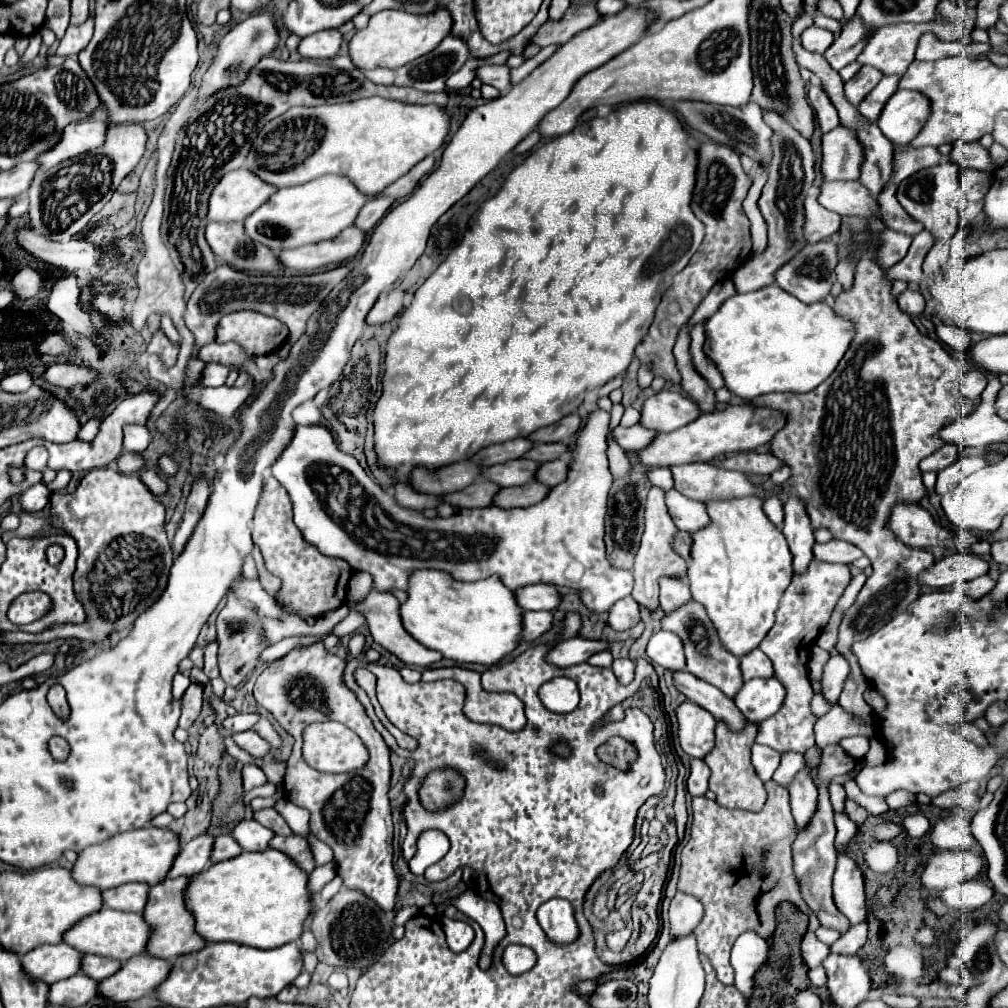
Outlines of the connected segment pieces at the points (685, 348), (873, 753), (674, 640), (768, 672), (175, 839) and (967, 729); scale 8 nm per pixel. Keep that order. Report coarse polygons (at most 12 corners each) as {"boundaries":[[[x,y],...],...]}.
{"boundaries":[[[689,326],[673,348],[681,388],[701,412],[715,410],[713,388],[695,370]],[[871,740],[865,756],[867,766],[877,766],[885,760],[887,750],[879,740]],[[657,632],[647,644],[651,662],[685,670],[683,642]],[[759,648],[741,658],[745,680],[771,678],[773,666]],[[145,826],[85,848],[79,884],[153,886],[181,852],[177,832]],[[961,724],[957,732],[971,744],[987,746],[989,738],[975,724]]]}

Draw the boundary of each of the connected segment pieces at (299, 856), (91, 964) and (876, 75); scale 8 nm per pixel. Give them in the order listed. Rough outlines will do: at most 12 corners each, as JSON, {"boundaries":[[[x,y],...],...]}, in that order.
{"boundaries":[[[279,836],[271,848],[285,852],[305,872],[313,872],[307,836]],[[83,956],[81,972],[95,980],[109,978],[119,970],[119,960]],[[873,66],[845,82],[845,96],[853,106],[877,86],[883,74]]]}

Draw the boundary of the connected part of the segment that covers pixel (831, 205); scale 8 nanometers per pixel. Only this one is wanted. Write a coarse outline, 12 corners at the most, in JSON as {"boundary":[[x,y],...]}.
{"boundary":[[859,180],[821,182],[817,200],[841,216],[879,218]]}

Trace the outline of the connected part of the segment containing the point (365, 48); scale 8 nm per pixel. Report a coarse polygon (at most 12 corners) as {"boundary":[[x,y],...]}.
{"boundary":[[447,8],[383,10],[349,44],[361,70],[405,66],[451,32]]}

